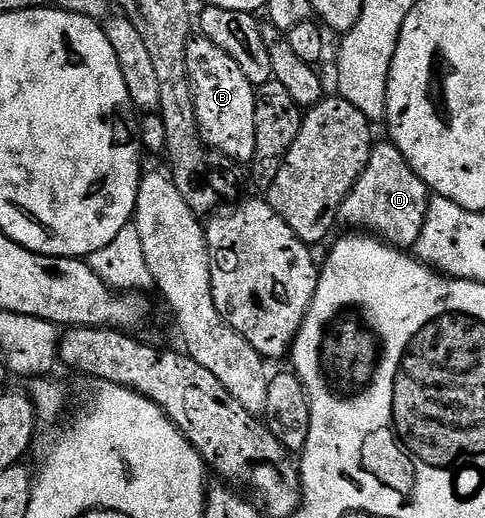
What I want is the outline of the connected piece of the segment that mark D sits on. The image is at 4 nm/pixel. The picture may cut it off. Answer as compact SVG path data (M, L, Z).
M392 142L385 143L375 143L364 174L360 174L348 198L344 198L340 220L343 225L351 224L354 227L351 229L365 230L395 248L410 250L417 245L422 233L432 193L412 170L412 166L397 146Z

